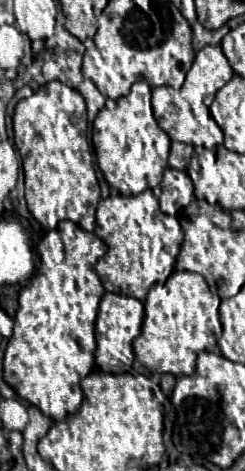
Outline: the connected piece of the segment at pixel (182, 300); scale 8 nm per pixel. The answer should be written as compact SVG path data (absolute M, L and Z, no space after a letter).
M173 272L165 284L149 290L144 300L141 334L133 342L135 358L153 372L193 376L199 352L217 352L217 332L222 332L219 296L209 290L205 278L195 272Z

